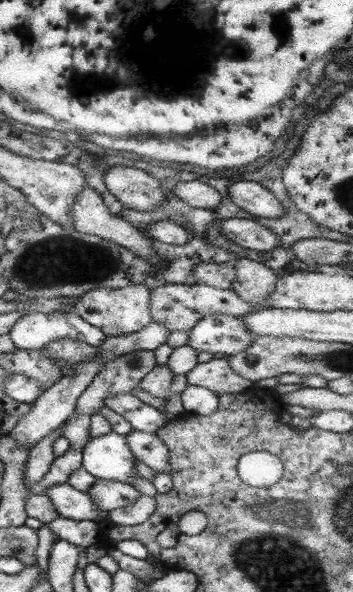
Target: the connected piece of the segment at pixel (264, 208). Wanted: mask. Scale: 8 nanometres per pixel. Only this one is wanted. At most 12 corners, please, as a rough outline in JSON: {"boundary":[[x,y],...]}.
{"boundary":[[257,182],[227,184],[224,195],[255,218],[280,217],[281,203]]}

